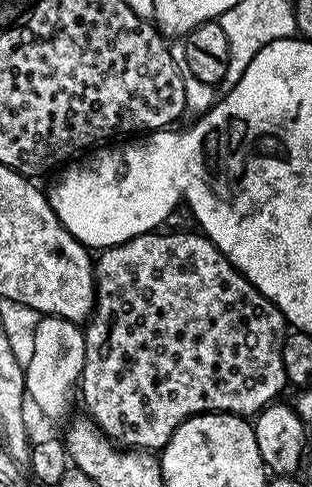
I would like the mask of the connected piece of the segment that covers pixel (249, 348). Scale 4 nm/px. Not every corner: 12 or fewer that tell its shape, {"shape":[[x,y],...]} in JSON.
{"shape":[[205,234],[95,259],[84,414],[156,452],[287,387],[284,313]]}

